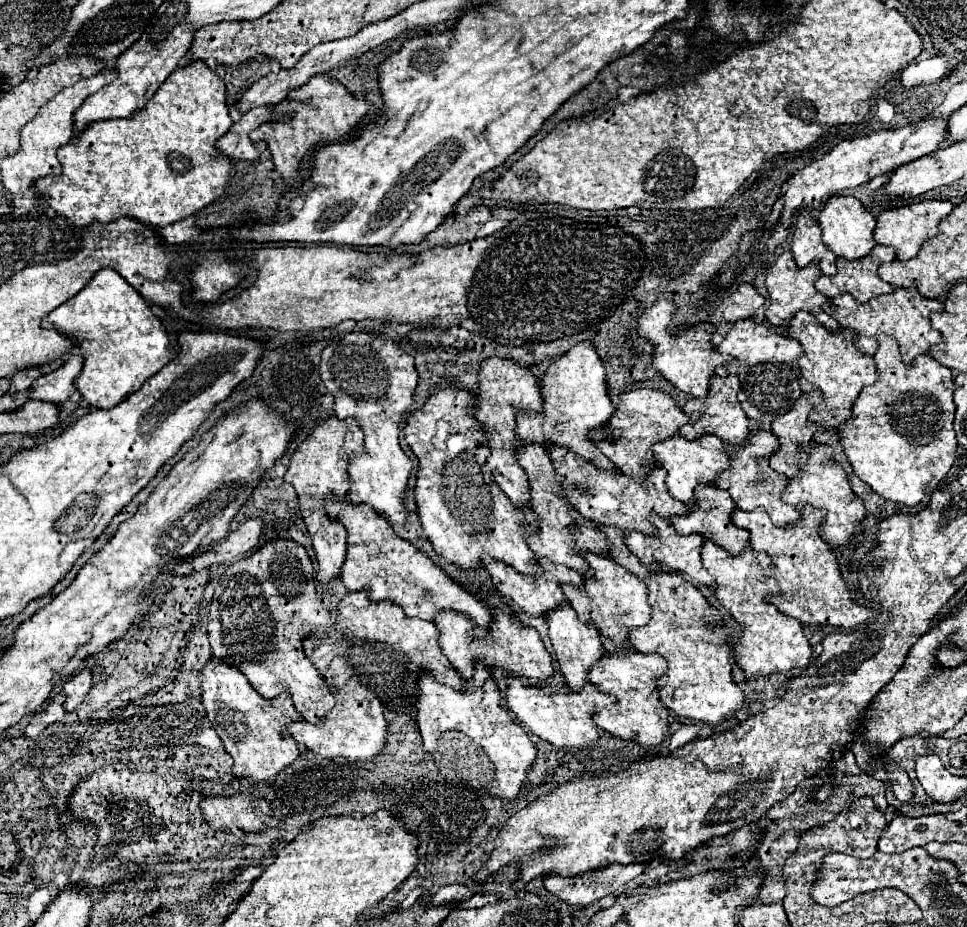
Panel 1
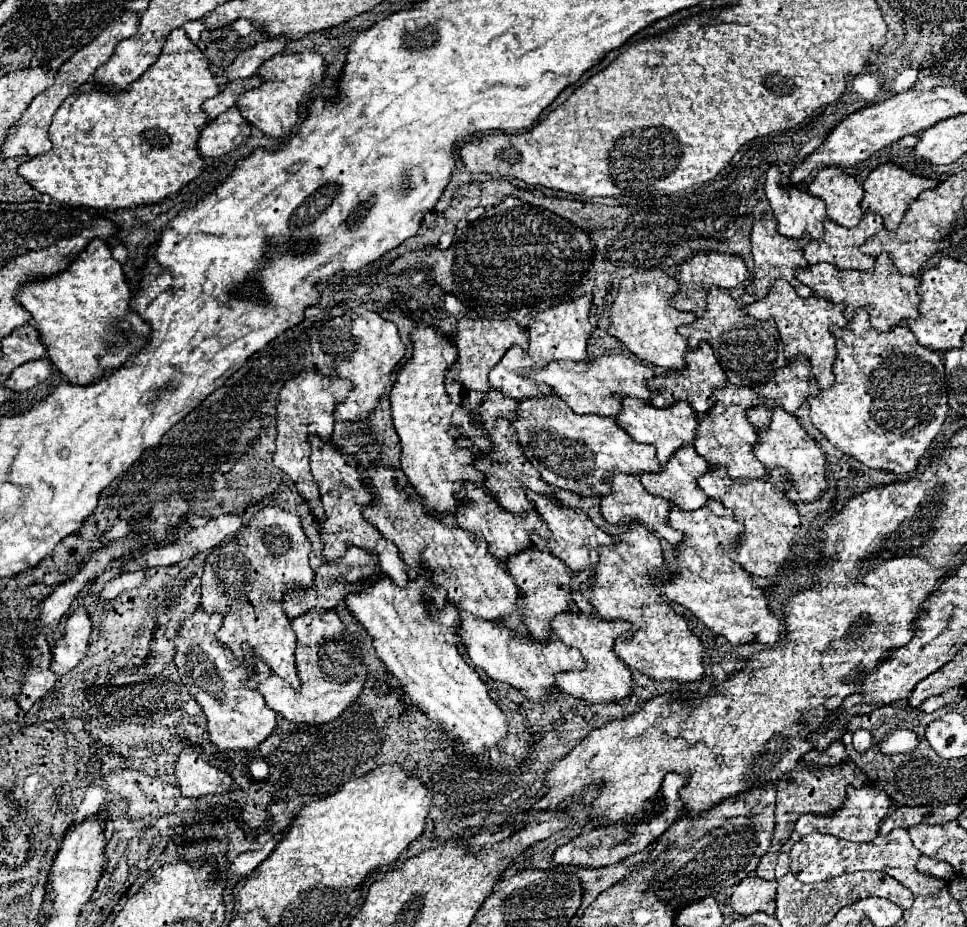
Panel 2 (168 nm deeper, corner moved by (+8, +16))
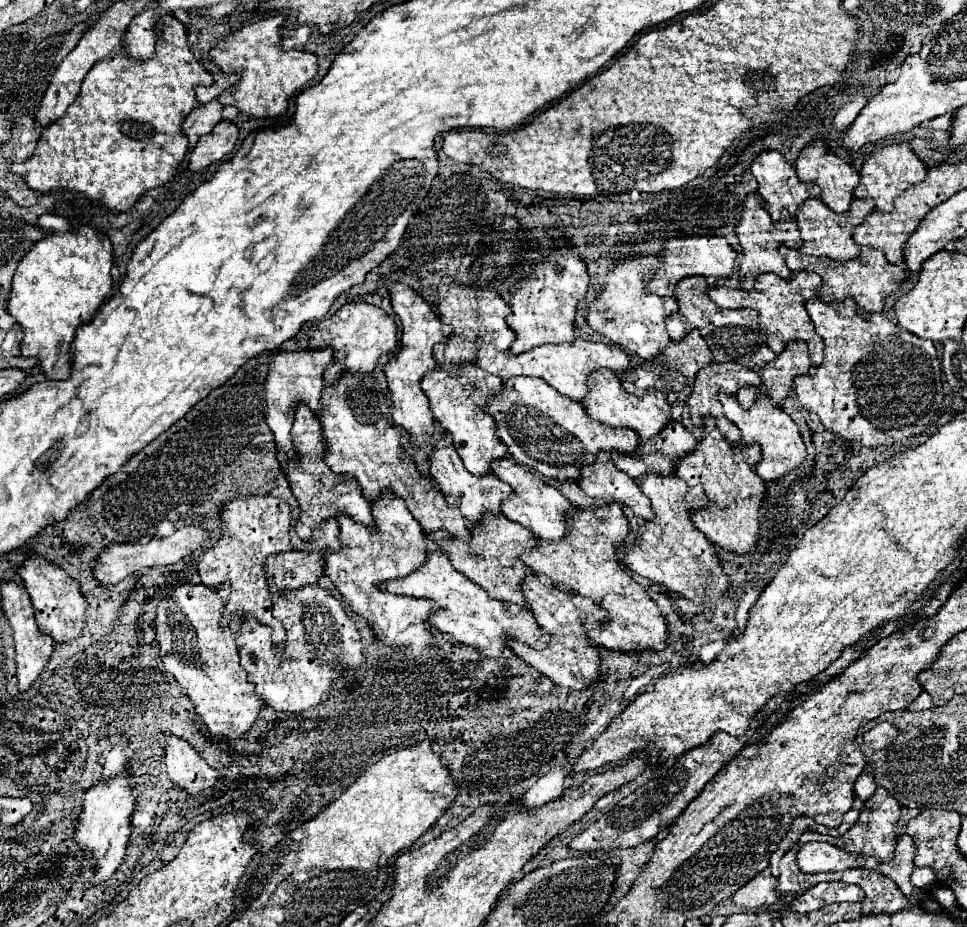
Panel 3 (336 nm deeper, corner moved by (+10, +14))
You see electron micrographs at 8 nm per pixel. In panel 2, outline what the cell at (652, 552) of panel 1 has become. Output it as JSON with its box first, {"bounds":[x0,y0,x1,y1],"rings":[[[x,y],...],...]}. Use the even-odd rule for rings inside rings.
{"bounds":[600,472,682,544],"rings":[[[614,472],[614,480],[612,480],[612,492],[600,498],[600,508],[602,508],[602,516],[612,522],[612,524],[622,524],[622,522],[630,522],[630,520],[638,520],[642,522],[650,532],[654,532],[658,538],[664,538],[670,544],[678,544],[678,540],[682,540],[682,532],[670,528],[666,524],[666,516],[670,514],[670,504],[668,500],[648,494],[646,488],[642,488],[640,480],[624,474],[624,472]]]}

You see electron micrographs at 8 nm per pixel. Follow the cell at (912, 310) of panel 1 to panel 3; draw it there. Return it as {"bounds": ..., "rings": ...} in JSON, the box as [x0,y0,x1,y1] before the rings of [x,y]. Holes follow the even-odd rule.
{"bounds":[780,248,908,318],"rings":[[[780,248],[788,268],[798,274],[798,272],[814,272],[820,274],[822,278],[822,288],[818,290],[820,298],[824,302],[844,302],[846,298],[854,298],[856,304],[860,306],[860,314],[866,312],[864,318],[872,316],[872,314],[882,314],[884,312],[884,304],[888,296],[894,296],[898,290],[904,288],[908,276],[906,272],[896,266],[896,264],[888,264],[884,258],[882,250],[874,250],[874,248],[862,248],[860,250],[860,258],[850,260],[850,262],[836,262],[830,258],[816,258],[816,256],[802,256],[802,252],[798,250],[790,250],[790,248]]]}

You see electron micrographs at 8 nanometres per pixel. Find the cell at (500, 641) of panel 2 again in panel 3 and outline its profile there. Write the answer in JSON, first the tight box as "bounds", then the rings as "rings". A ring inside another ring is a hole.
{"bounds":[382,550,552,658],"rings":[[[434,550],[428,552],[428,560],[426,564],[410,574],[408,578],[400,578],[400,580],[392,580],[388,584],[382,586],[386,592],[394,592],[394,594],[402,594],[402,596],[414,596],[414,598],[430,598],[434,600],[440,610],[436,614],[430,616],[430,624],[436,626],[440,632],[448,632],[450,636],[454,636],[458,642],[468,644],[472,648],[476,648],[482,656],[486,658],[500,658],[500,654],[508,648],[510,640],[520,640],[520,642],[528,642],[530,646],[548,646],[548,642],[552,640],[550,634],[544,634],[540,630],[540,626],[536,626],[536,620],[532,616],[530,610],[520,606],[512,606],[512,604],[504,604],[500,600],[488,598],[488,594],[484,592],[482,586],[478,586],[476,582],[472,582],[470,578],[466,578],[464,574],[460,574],[450,562],[448,558]]]}

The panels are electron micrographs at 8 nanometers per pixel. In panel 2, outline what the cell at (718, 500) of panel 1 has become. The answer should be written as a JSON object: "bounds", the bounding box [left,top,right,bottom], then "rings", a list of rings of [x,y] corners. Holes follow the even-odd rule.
{"bounds":[634,444,708,510],"rings":[[[686,444],[682,448],[678,448],[678,452],[674,452],[670,456],[670,460],[666,464],[662,464],[662,470],[658,474],[650,474],[650,472],[636,472],[634,476],[640,478],[642,486],[654,494],[654,496],[662,496],[674,504],[678,504],[682,510],[698,510],[708,498],[706,494],[698,488],[696,478],[702,476],[702,472],[706,472],[708,462],[694,450],[692,444]]]}

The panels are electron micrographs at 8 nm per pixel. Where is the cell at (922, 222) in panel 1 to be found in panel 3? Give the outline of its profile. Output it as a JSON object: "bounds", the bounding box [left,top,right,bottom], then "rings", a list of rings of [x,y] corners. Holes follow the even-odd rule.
{"bounds":[856,144,928,214],"rings":[[[900,144],[900,146],[886,146],[880,148],[876,152],[872,152],[860,172],[860,184],[856,188],[856,198],[864,200],[864,198],[872,198],[876,204],[876,210],[888,214],[894,210],[894,200],[904,194],[904,190],[908,190],[910,186],[920,184],[926,178],[928,170],[924,168],[924,164],[916,158],[916,154],[910,150],[908,144]]]}

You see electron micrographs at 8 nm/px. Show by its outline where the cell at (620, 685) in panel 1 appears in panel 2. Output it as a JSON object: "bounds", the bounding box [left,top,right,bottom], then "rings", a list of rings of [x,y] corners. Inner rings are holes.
{"bounds":[550,610,632,702],"rings":[[[570,610],[570,612],[556,614],[552,618],[550,626],[552,626],[552,632],[556,634],[556,638],[578,648],[582,654],[582,660],[586,662],[584,670],[558,672],[554,676],[556,686],[560,690],[572,694],[574,698],[586,700],[586,702],[618,702],[632,694],[632,674],[614,652],[614,640],[622,632],[630,630],[630,624],[626,624],[626,620],[602,620],[602,618],[586,616],[584,612]]]}

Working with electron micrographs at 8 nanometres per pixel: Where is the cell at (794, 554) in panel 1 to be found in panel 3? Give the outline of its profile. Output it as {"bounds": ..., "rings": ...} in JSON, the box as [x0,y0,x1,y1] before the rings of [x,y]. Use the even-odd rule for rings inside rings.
{"bounds":[676,418,766,556],"rings":[[[706,418],[704,424],[706,424],[704,438],[696,444],[690,458],[678,464],[676,476],[684,478],[688,486],[702,484],[704,492],[708,494],[708,500],[710,500],[708,508],[692,510],[692,519],[696,528],[702,530],[702,534],[712,544],[732,554],[742,554],[742,556],[752,554],[760,542],[758,510],[762,508],[764,494],[766,494],[764,480],[752,468],[760,461],[762,450],[759,444],[744,444],[744,448],[740,450],[730,448],[730,444],[716,428],[714,418]]]}

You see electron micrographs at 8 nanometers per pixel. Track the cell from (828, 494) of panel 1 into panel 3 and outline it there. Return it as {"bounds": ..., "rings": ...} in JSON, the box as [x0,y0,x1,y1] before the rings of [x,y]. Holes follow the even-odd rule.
{"bounds":[720,394,806,482],"rings":[[[720,394],[720,402],[724,406],[724,416],[728,416],[728,420],[732,420],[740,428],[742,440],[746,444],[760,444],[762,460],[756,466],[756,472],[766,482],[782,480],[786,474],[802,466],[802,462],[806,460],[806,444],[802,440],[800,430],[784,410],[780,410],[778,406],[772,406],[772,400],[766,394],[760,394],[752,408],[742,408],[736,398],[730,398],[726,394]]]}

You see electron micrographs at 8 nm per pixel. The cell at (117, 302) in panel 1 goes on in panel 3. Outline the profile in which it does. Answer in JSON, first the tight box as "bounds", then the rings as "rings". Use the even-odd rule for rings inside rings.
{"bounds":[8,225,112,380],"rings":[[[81,225],[78,232],[52,232],[18,262],[12,278],[8,312],[22,326],[22,356],[36,356],[52,380],[70,378],[70,344],[76,330],[88,324],[112,288],[112,244],[96,228]]]}

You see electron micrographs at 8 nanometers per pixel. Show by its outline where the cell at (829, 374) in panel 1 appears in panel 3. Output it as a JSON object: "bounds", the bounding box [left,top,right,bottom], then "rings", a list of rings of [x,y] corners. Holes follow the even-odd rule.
{"bounds":[710,272,824,366],"rings":[[[800,272],[794,276],[794,280],[784,280],[776,274],[762,274],[756,278],[756,284],[750,292],[746,290],[730,290],[730,288],[712,288],[710,290],[710,298],[720,306],[720,308],[750,308],[750,310],[758,310],[760,312],[760,326],[770,334],[778,334],[778,338],[784,340],[784,344],[794,342],[794,340],[804,340],[808,344],[808,352],[810,352],[810,362],[812,366],[820,366],[822,358],[824,358],[824,340],[816,334],[812,320],[806,312],[806,304],[808,300],[818,296],[818,288],[820,284],[816,284],[820,276],[818,274],[806,274]]]}

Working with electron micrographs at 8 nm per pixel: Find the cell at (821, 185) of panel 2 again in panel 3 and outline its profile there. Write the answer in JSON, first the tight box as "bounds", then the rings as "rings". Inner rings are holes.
{"bounds":[796,140,860,214],"rings":[[[816,140],[814,144],[810,144],[802,150],[802,154],[796,160],[796,172],[798,172],[798,178],[802,182],[812,182],[812,184],[818,184],[822,188],[822,202],[830,210],[834,210],[838,214],[850,210],[850,204],[854,200],[854,190],[860,184],[860,174],[842,158],[830,154],[824,142]]]}

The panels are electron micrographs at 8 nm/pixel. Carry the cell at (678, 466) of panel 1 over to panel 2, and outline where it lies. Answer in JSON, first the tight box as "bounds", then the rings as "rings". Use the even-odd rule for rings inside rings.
{"bounds":[616,396,698,464],"rings":[[[620,396],[620,400],[622,400],[622,410],[616,416],[616,424],[622,430],[626,430],[634,440],[646,442],[646,444],[654,444],[660,464],[664,464],[668,460],[668,456],[672,452],[676,452],[682,444],[688,444],[688,442],[694,440],[694,432],[698,428],[698,420],[696,420],[696,412],[690,408],[690,404],[672,402],[666,408],[654,408],[654,406],[642,402],[638,398]]]}

